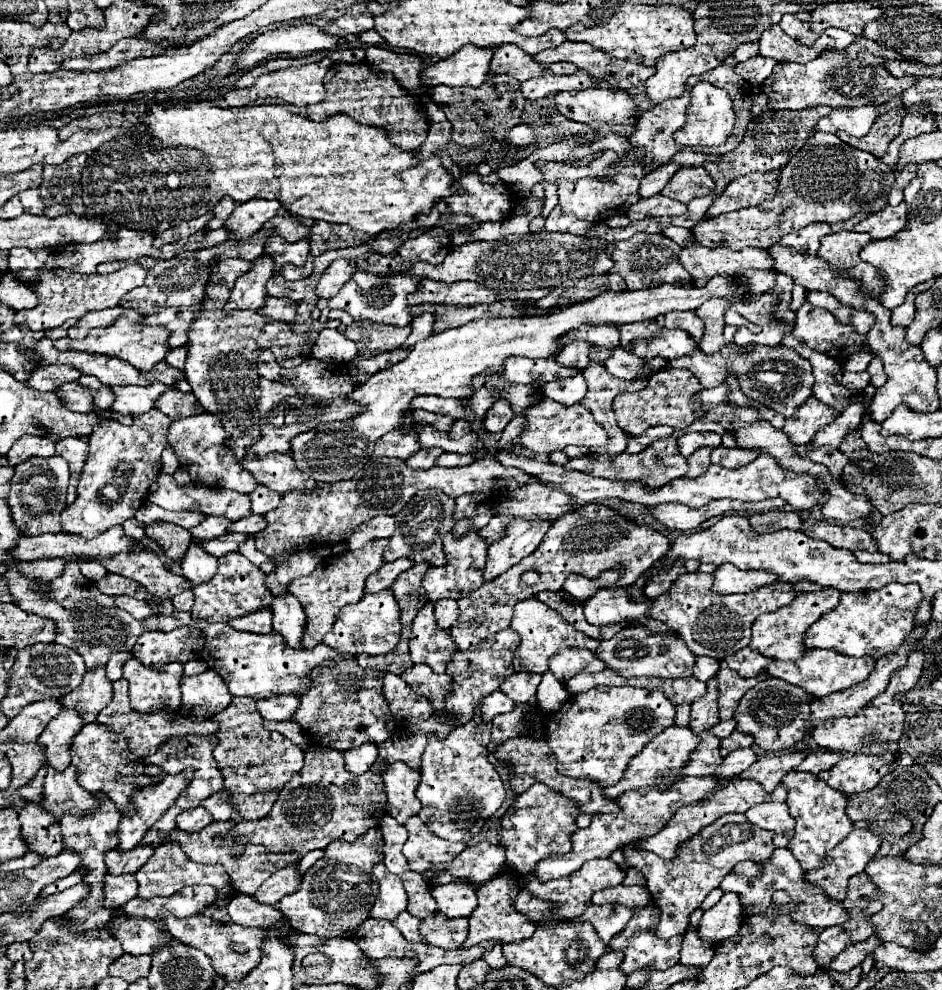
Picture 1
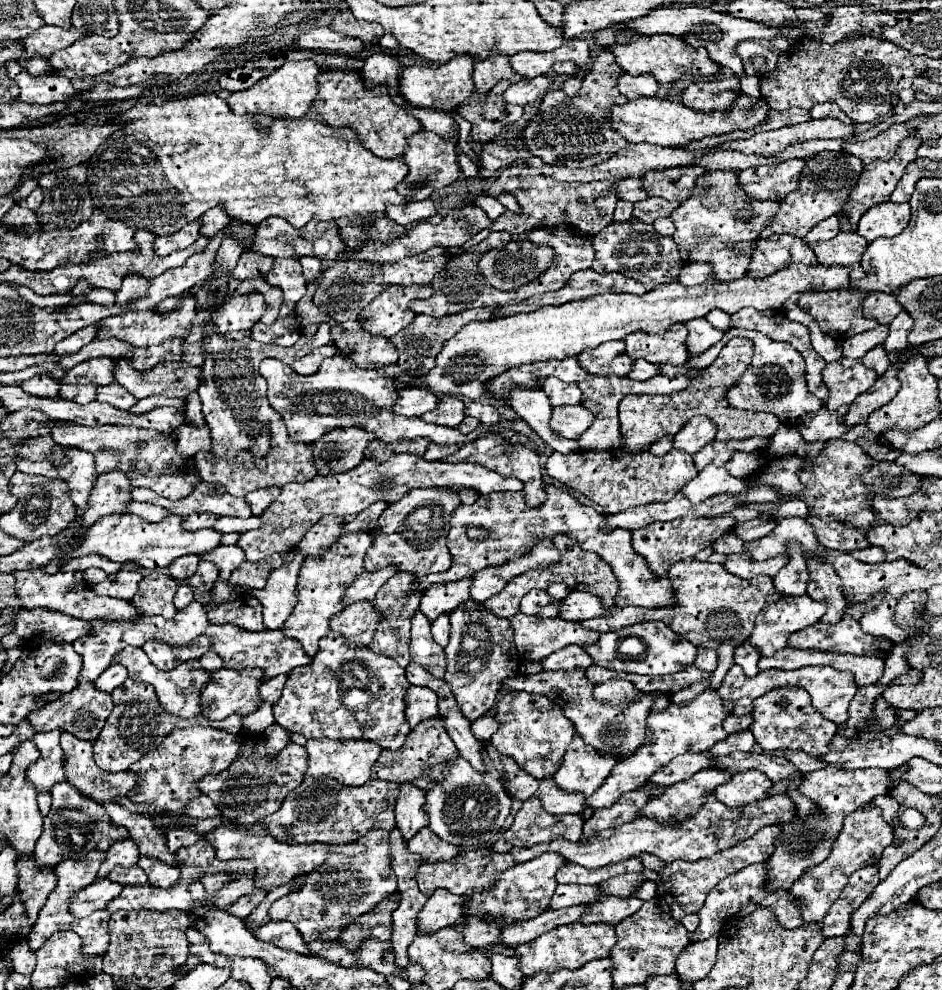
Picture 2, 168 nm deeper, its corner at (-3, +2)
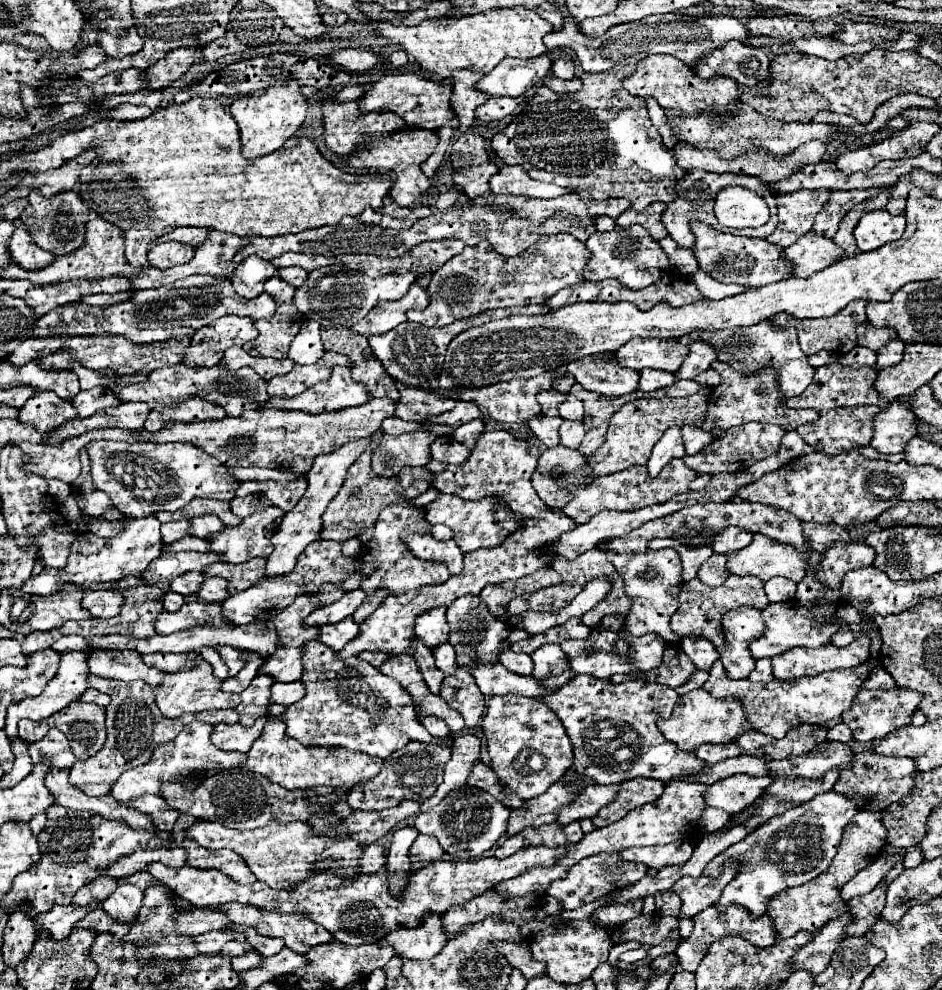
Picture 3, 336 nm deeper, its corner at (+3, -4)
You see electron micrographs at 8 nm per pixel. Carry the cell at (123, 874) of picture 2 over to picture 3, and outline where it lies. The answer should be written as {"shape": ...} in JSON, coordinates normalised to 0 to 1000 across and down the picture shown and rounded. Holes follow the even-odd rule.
{"shape":[[[127,894],[115,908],[110,908],[108,918],[125,930],[138,930],[144,926],[151,914],[151,900],[144,894]]]}

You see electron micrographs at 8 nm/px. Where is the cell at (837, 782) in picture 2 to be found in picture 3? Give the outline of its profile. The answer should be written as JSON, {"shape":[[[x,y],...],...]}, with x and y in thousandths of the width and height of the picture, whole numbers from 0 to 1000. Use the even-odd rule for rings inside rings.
{"shape":[[[879,799],[862,805],[862,809],[856,809],[847,815],[832,819],[830,823],[815,827],[811,833],[800,837],[790,849],[773,856],[769,862],[764,862],[764,866],[749,874],[747,884],[756,886],[764,882],[764,874],[771,868],[779,868],[788,874],[786,882],[773,892],[773,896],[769,896],[760,916],[769,920],[773,914],[783,912],[792,916],[800,926],[811,924],[815,910],[822,904],[832,898],[854,894],[879,878],[881,870],[887,864],[896,833],[900,833],[900,829],[911,819],[913,817],[909,817],[909,811],[900,809],[900,805],[887,799]]]}

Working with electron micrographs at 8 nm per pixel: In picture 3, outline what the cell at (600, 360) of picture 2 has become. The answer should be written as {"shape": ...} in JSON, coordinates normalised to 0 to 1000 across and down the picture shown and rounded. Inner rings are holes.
{"shape":[[[635,357],[607,365],[603,377],[607,377],[620,393],[654,401],[675,395],[679,381],[675,375],[658,371],[652,357]]]}

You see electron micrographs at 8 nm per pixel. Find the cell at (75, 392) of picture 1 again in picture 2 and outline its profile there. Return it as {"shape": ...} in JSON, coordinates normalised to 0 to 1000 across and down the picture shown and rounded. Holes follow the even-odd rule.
{"shape":[[[45,377],[45,379],[36,379],[34,383],[28,383],[23,387],[19,387],[28,397],[32,399],[40,399],[40,401],[53,401],[53,403],[62,403],[62,387],[57,387],[57,383],[53,383],[53,379]]]}

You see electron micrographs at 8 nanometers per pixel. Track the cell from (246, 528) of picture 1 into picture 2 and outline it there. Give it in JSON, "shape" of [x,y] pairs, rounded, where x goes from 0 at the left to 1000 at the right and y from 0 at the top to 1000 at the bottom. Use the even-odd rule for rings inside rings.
{"shape":[[[268,520],[265,524],[253,524],[253,522],[231,522],[231,526],[227,528],[227,536],[231,538],[257,538],[257,536],[265,536],[265,534],[274,534],[276,532],[276,522]]]}

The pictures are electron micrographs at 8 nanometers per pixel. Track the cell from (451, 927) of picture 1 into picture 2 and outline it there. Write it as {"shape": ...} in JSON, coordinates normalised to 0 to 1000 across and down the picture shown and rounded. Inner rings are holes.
{"shape":[[[493,926],[493,948],[495,948],[495,953],[499,953],[501,957],[516,957],[522,965],[531,963],[531,965],[546,967],[548,959],[535,955],[531,951],[531,944],[533,944],[533,936],[512,932],[510,928],[503,928],[503,926]]]}

